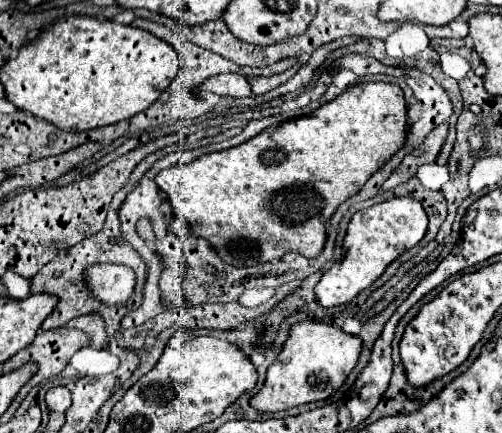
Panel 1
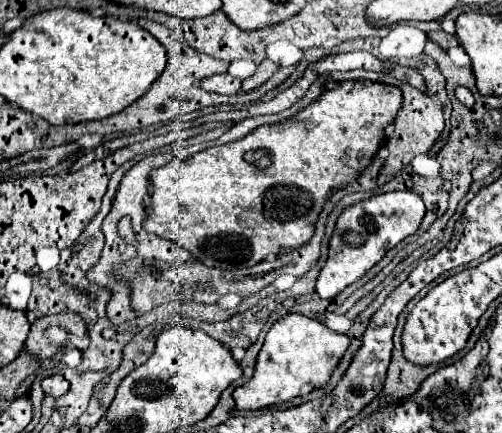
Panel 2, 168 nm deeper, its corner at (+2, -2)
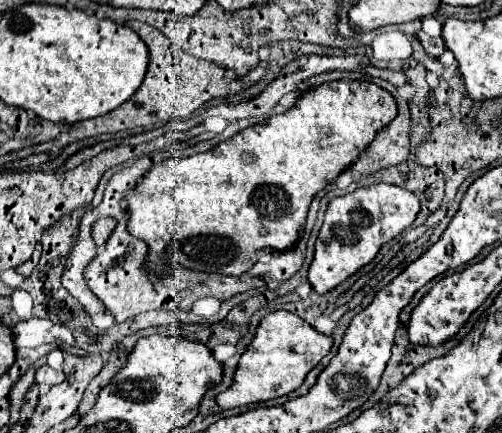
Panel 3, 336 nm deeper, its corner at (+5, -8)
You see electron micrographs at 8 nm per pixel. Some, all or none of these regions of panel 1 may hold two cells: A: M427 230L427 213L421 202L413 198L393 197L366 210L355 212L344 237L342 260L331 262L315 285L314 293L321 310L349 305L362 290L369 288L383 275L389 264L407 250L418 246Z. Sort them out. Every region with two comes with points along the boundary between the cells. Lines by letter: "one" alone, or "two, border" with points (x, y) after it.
A: one

